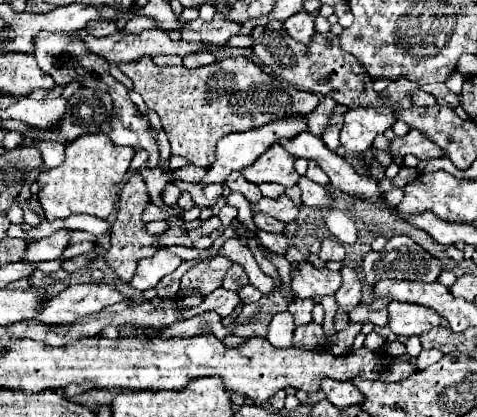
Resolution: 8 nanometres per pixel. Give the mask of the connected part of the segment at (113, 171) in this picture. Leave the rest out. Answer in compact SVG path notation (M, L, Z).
M103 133L81 135L67 145L63 165L55 169L41 171L37 177L39 183L39 201L45 211L45 219L65 219L75 213L87 213L101 219L107 219L115 209L119 183L123 181L129 163L135 155L133 147L113 145L111 139Z

